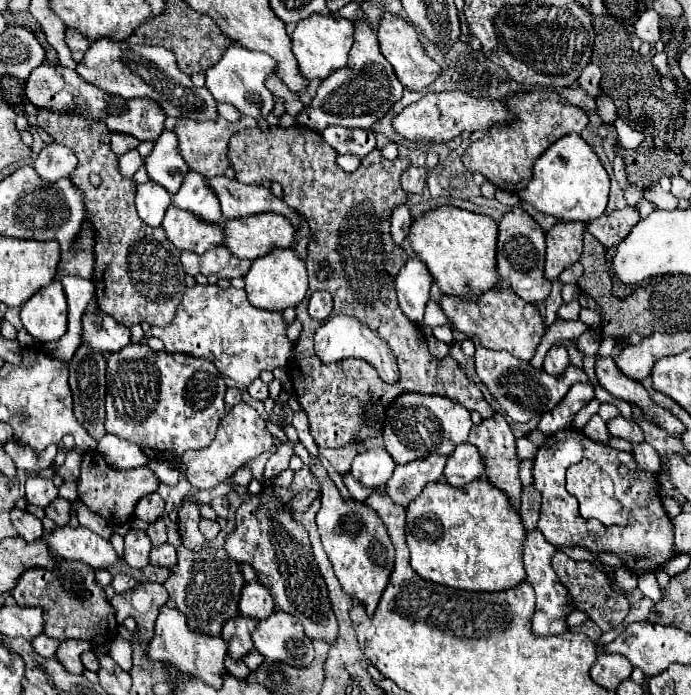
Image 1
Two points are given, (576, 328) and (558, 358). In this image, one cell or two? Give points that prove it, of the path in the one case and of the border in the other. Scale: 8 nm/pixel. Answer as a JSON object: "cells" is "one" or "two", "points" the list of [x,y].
{"cells":"two","points":[[543,370],[544,359],[547,355],[547,352],[549,352],[549,350],[554,345],[557,345],[560,342],[565,343]]}

